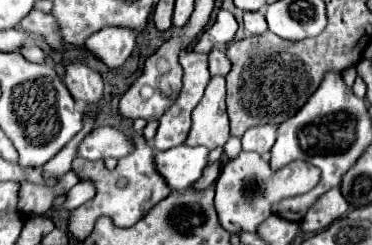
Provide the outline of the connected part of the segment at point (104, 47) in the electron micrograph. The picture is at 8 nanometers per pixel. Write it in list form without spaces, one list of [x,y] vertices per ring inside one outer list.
[[[105,28],[87,38],[85,48],[107,68],[117,70],[125,64],[135,48],[137,34],[127,28]]]

